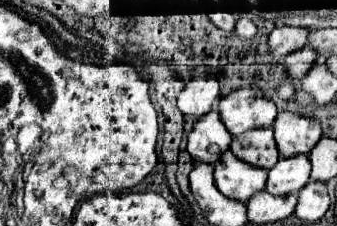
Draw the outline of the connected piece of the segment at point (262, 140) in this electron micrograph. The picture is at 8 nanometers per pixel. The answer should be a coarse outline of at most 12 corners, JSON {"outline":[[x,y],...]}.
{"outline":[[271,128],[235,136],[231,152],[245,164],[271,170],[279,152]]}

